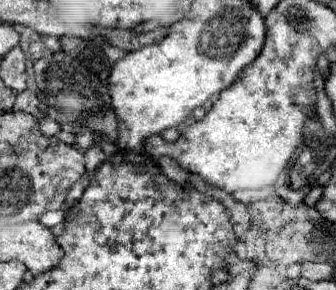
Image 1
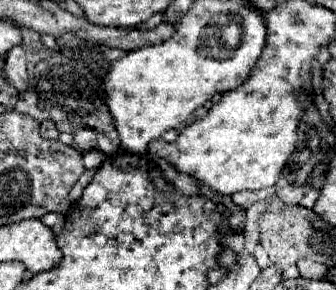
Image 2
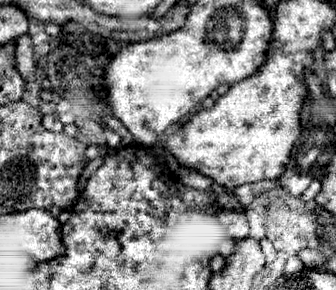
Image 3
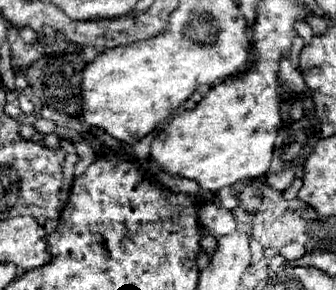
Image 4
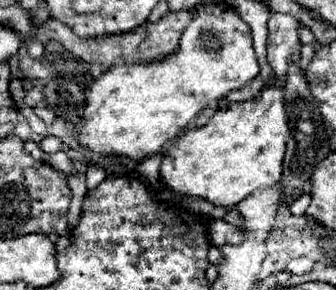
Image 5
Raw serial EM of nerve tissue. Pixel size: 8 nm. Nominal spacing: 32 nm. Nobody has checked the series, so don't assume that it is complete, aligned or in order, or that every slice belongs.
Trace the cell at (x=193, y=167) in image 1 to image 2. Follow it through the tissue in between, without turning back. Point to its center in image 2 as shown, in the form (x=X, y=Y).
(x=243, y=143)

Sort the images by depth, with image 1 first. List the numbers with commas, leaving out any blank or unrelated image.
1, 2, 3, 4, 5

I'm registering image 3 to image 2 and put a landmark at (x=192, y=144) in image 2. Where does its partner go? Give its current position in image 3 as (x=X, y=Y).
(x=197, y=135)

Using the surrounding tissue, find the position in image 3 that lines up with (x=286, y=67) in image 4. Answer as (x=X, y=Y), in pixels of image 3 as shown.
(x=307, y=71)

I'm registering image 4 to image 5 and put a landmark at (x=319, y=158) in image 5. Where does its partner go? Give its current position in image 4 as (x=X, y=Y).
(x=309, y=144)

